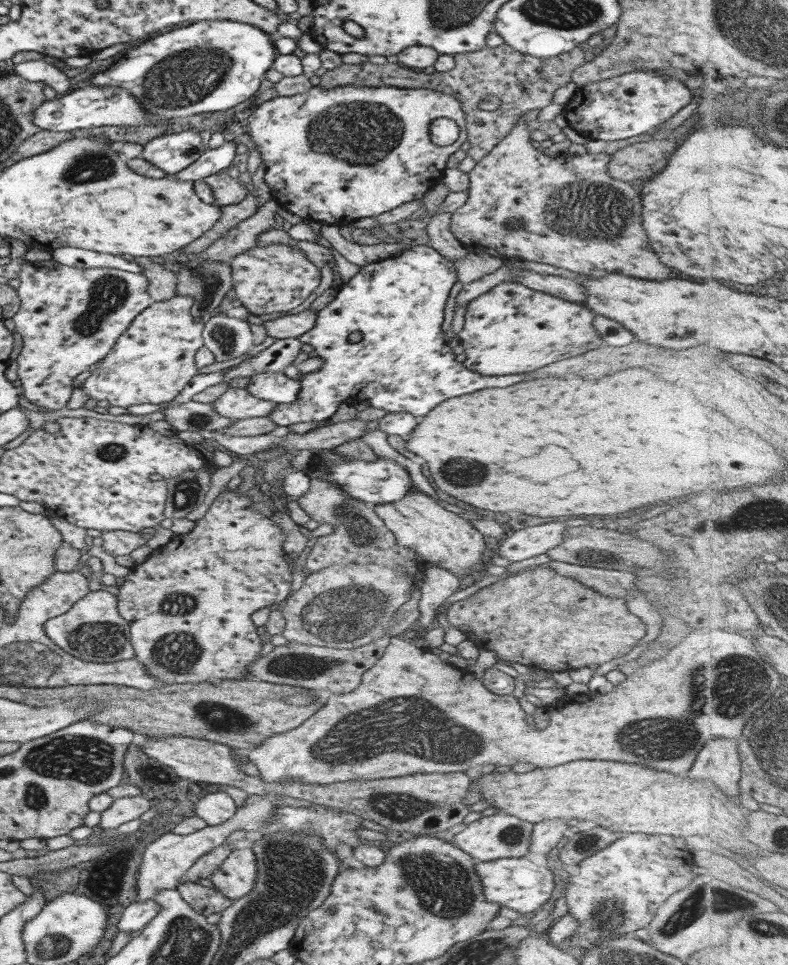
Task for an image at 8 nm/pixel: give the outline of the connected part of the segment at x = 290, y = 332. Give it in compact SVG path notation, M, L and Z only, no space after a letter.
M305 309L296 314L282 314L273 320L262 322L265 336L272 336L275 339L298 338L311 330L315 324L315 311Z

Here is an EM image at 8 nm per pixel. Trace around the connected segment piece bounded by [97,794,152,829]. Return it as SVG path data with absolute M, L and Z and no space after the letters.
M143 794L113 799L112 803L100 812L97 825L102 829L117 828L123 822L139 818L151 805L152 802Z

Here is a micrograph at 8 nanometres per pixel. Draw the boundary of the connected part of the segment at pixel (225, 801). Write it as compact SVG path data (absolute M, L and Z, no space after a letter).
M225 792L207 794L195 803L195 816L207 825L216 825L229 819L235 813L236 806Z

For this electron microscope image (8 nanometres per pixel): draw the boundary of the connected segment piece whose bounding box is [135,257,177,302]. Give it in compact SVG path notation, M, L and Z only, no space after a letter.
M150 257L135 258L135 263L142 268L142 276L147 277L147 294L153 302L166 301L175 294L177 278L163 266L152 262Z

